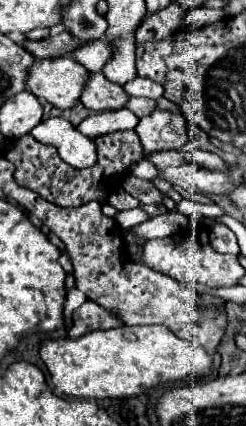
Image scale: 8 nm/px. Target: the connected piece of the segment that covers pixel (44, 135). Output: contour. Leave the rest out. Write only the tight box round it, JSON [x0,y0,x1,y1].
[31,117,97,169]

